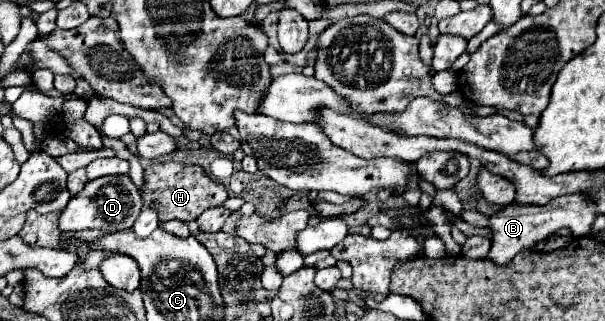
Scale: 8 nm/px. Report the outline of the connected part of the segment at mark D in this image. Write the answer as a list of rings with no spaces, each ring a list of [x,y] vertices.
[[[128,174],[96,178],[96,180],[88,182],[82,192],[72,196],[68,206],[62,210],[60,230],[62,232],[80,232],[80,230],[88,230],[88,228],[98,228],[98,230],[108,230],[108,232],[128,230],[134,226],[142,206],[144,204],[140,200],[140,192]]]

